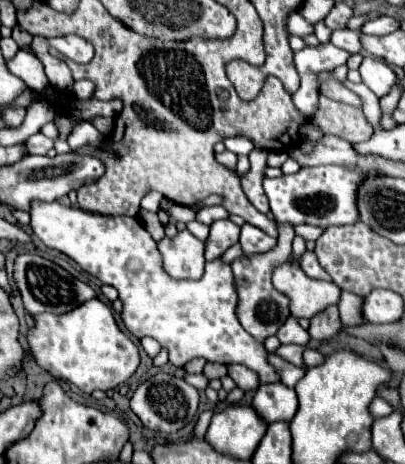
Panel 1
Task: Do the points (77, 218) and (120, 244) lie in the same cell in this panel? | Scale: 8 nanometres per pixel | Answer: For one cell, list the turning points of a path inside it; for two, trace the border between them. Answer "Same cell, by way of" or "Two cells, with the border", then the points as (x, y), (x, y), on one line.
Same cell, by way of (99, 233)

